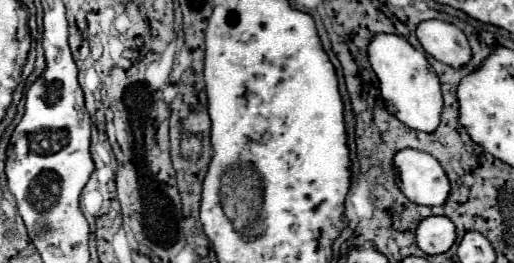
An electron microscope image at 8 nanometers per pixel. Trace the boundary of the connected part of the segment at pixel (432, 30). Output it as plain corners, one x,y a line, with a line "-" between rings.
425,20
419,22
415,34
425,52
443,64
461,68
471,58
471,48
465,34
451,22

